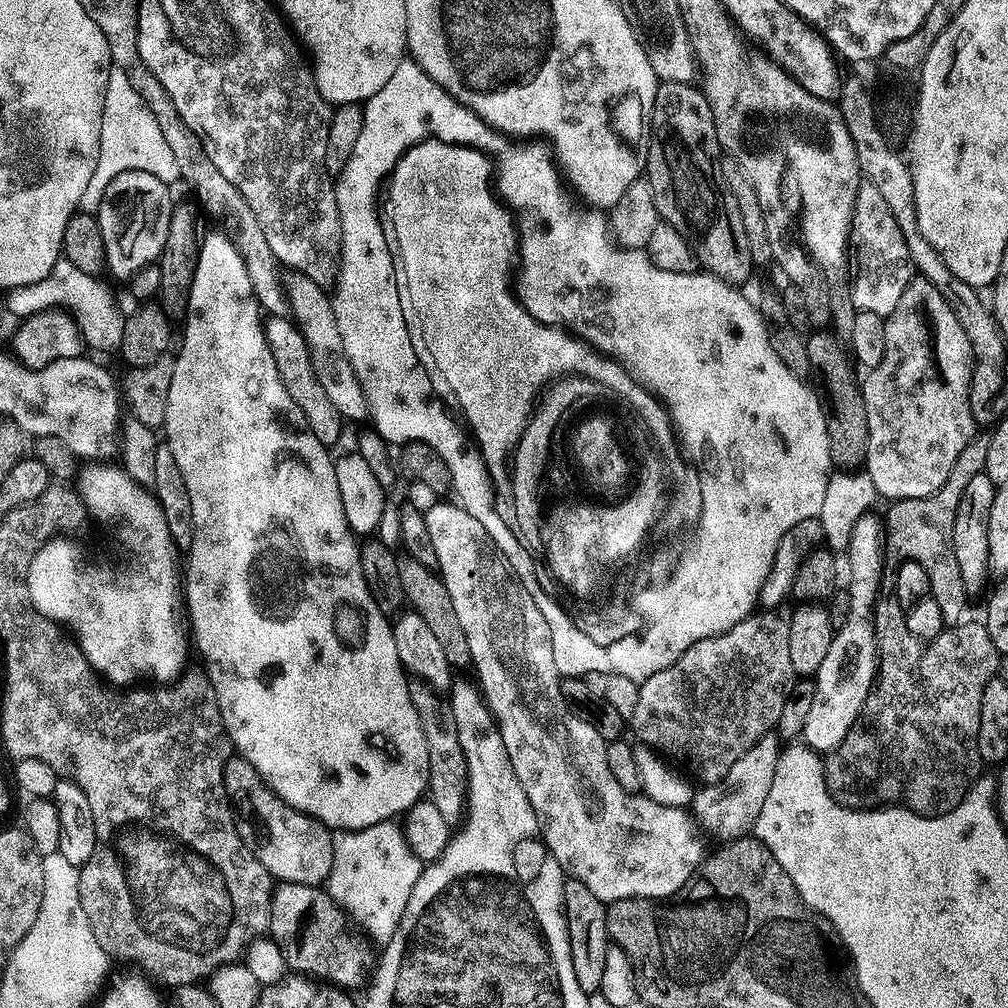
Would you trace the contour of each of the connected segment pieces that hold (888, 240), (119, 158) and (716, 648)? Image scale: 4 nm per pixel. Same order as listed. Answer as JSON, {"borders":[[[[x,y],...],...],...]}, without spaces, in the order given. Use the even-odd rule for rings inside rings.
{"borders":[[[[870,182],[861,183],[856,195],[850,242],[854,247],[854,275],[850,280],[854,306],[861,312],[878,314],[886,318],[892,313],[894,306],[898,306],[898,298],[902,298],[902,290],[906,290],[906,286],[912,281],[914,265],[910,258],[910,250],[906,246],[906,238],[902,238],[902,230],[890,206],[886,206],[886,198],[882,198],[878,186]]],[[[113,66],[108,71],[108,81],[104,87],[102,138],[98,150],[98,166],[94,166],[94,174],[90,174],[90,183],[82,194],[79,211],[93,214],[97,212],[106,186],[114,177],[128,169],[146,170],[169,186],[175,185],[175,180],[181,179],[178,158],[174,158],[166,138],[162,138],[158,118],[150,114],[150,106],[146,106],[138,90],[134,90],[130,78],[126,78],[124,71]]],[[[776,610],[757,611],[722,634],[694,642],[678,662],[642,681],[630,719],[630,732],[637,736],[636,740],[661,757],[673,756],[677,765],[685,764],[700,782],[719,782],[754,742],[775,729],[786,694],[798,679],[790,663],[790,626],[780,614]]]]}

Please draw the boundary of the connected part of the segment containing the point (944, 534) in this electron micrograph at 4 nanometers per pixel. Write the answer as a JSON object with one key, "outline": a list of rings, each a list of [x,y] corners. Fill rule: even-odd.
{"outline":[[[986,436],[973,437],[965,450],[960,453],[949,478],[934,494],[926,498],[902,499],[893,501],[887,514],[884,514],[885,532],[892,536],[892,544],[904,552],[902,556],[892,556],[892,544],[885,547],[884,577],[881,580],[880,595],[877,597],[876,608],[896,608],[896,612],[906,612],[893,594],[892,578],[896,576],[898,566],[904,561],[918,562],[926,570],[930,578],[928,595],[938,602],[942,610],[945,625],[955,626],[961,623],[964,607],[970,603],[968,591],[962,586],[962,573],[958,571],[958,558],[954,558],[953,526],[957,517],[962,493],[970,483],[970,478],[984,470],[989,440]],[[896,528],[896,532],[892,532]]]}

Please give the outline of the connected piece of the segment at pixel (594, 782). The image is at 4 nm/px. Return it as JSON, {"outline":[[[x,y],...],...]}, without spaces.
{"outline":[[[459,506],[453,508],[453,512],[433,510],[423,513],[424,528],[428,531],[428,540],[432,543],[433,554],[436,555],[437,565],[435,564],[435,567],[438,569],[438,575],[450,594],[450,602],[454,602],[454,614],[458,614],[458,622],[462,626],[462,630],[466,630],[466,642],[470,642],[471,667],[476,668],[477,678],[475,677],[475,679],[478,681],[478,687],[485,704],[492,711],[492,716],[500,727],[502,742],[506,742],[506,754],[510,758],[510,766],[514,766],[514,774],[518,774],[518,782],[522,782],[522,790],[526,790],[526,798],[530,798],[530,806],[534,806],[540,836],[543,838],[549,854],[556,859],[558,866],[564,871],[565,877],[585,884],[594,893],[594,898],[599,900],[605,902],[625,900],[626,898],[663,900],[673,896],[699,868],[700,861],[706,852],[706,848],[700,845],[699,838],[701,839],[701,837],[698,835],[698,829],[691,815],[684,808],[667,808],[652,801],[645,794],[627,792],[622,790],[622,786],[618,786],[614,774],[610,774],[610,766],[606,763],[608,744],[602,738],[602,734],[598,734],[598,730],[594,730],[594,726],[590,726],[590,722],[582,719],[577,712],[573,712],[572,707],[563,698],[560,689],[562,677],[558,666],[554,666],[554,642],[550,642],[550,626],[546,626],[546,618],[542,618],[542,610],[538,610],[538,602],[534,602],[530,590],[526,590],[526,586],[521,584],[514,575],[512,565],[502,562],[492,541],[488,539],[482,522],[478,522],[478,518],[474,518],[474,514],[464,511]]]}

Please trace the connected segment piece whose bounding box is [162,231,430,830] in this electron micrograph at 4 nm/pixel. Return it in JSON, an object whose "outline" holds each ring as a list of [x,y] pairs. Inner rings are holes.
{"outline":[[[223,231],[220,232],[212,232],[208,237],[205,235],[199,241],[200,252],[197,258],[197,270],[189,294],[186,319],[182,324],[184,325],[184,341],[180,344],[180,353],[175,353],[174,356],[176,362],[174,378],[170,378],[170,398],[166,398],[166,418],[162,429],[163,435],[168,435],[165,436],[166,443],[170,446],[170,450],[174,450],[174,462],[178,462],[178,470],[182,470],[182,478],[186,482],[186,490],[190,494],[190,514],[194,526],[194,538],[192,539],[192,545],[186,549],[186,571],[182,576],[182,596],[186,601],[186,620],[190,625],[190,636],[194,641],[195,651],[197,648],[200,651],[201,658],[205,660],[202,668],[203,671],[208,673],[210,682],[214,686],[214,694],[218,698],[218,710],[224,723],[227,739],[230,741],[231,747],[232,744],[236,747],[233,749],[241,758],[250,762],[250,766],[254,766],[254,770],[258,770],[262,779],[290,806],[294,806],[299,812],[304,812],[308,816],[322,821],[327,828],[355,830],[366,826],[374,826],[378,822],[392,820],[396,818],[396,815],[399,814],[400,816],[406,813],[427,793],[430,754],[426,754],[426,734],[422,734],[422,722],[418,718],[418,710],[414,710],[414,702],[410,698],[410,690],[408,689],[409,673],[406,671],[404,663],[398,658],[398,646],[394,646],[393,621],[384,617],[384,612],[380,609],[381,601],[374,595],[363,574],[362,562],[360,561],[361,545],[358,543],[356,533],[353,532],[346,520],[346,510],[342,506],[342,494],[338,494],[338,478],[334,478],[333,453],[328,453],[331,451],[325,444],[318,442],[318,438],[314,438],[314,430],[310,430],[310,426],[306,422],[306,414],[302,414],[302,410],[298,410],[298,402],[294,402],[294,398],[290,398],[290,394],[278,374],[278,366],[274,366],[274,354],[270,354],[270,346],[266,342],[266,334],[262,323],[262,309],[256,300],[254,290],[250,286],[250,274],[246,274],[244,259],[238,254],[232,237]]]}

